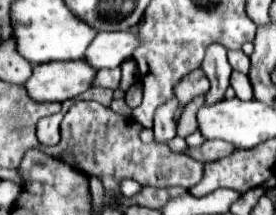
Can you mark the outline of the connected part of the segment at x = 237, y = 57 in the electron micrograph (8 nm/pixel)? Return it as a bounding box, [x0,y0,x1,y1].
[228,51,250,73]

